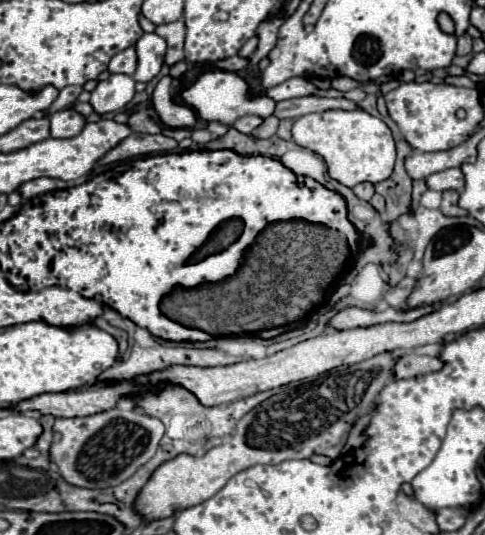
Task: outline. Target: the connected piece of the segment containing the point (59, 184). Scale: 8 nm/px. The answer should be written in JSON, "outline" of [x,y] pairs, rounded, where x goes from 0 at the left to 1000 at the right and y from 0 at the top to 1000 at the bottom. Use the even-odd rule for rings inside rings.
{"outline":[[[74,333],[74,336],[62,336],[62,340],[45,344],[45,348],[37,351],[37,359],[41,359],[54,374],[62,374],[62,370],[70,370],[70,366],[78,366],[78,363],[107,359],[107,355],[132,355],[132,351],[140,351],[140,344],[136,344],[132,336],[111,336],[111,333]]]}

